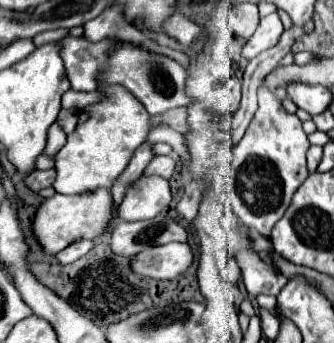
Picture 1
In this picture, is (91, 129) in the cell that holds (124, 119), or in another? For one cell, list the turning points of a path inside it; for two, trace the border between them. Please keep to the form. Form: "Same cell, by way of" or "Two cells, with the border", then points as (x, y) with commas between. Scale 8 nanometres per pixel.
Same cell, by way of (105, 125)

